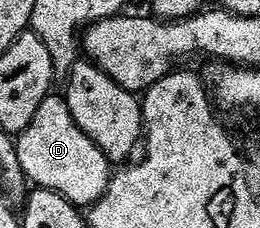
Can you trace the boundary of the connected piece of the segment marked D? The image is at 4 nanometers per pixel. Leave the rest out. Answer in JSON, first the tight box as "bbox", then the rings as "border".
{"bbox":[17,94,112,206],"border":[[[51,94],[44,102],[40,102],[40,110],[36,110],[36,118],[32,118],[32,126],[24,130],[17,137],[18,157],[20,166],[24,170],[27,181],[31,185],[47,188],[56,194],[60,194],[69,204],[75,206],[89,206],[104,194],[104,190],[110,185],[112,165],[106,159],[106,155],[94,145],[92,138],[76,126],[72,114],[68,110],[65,99],[61,95]]]}

